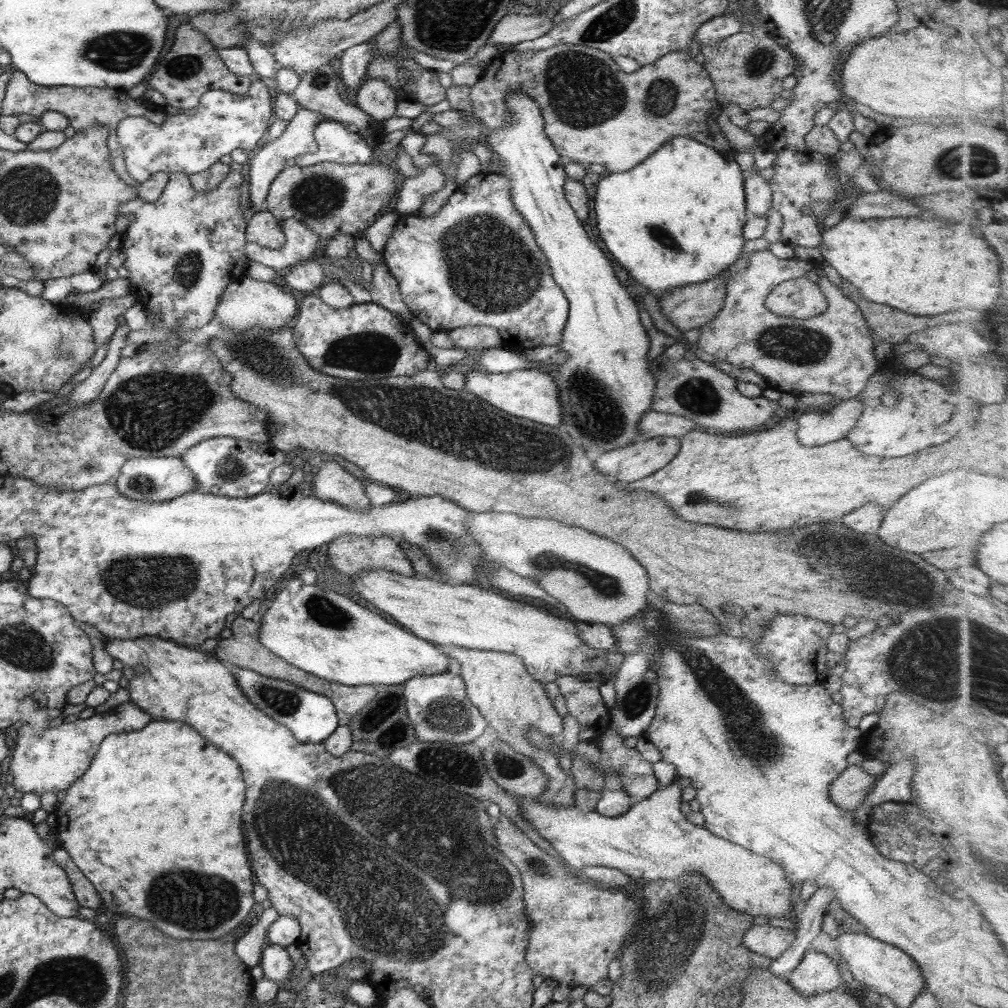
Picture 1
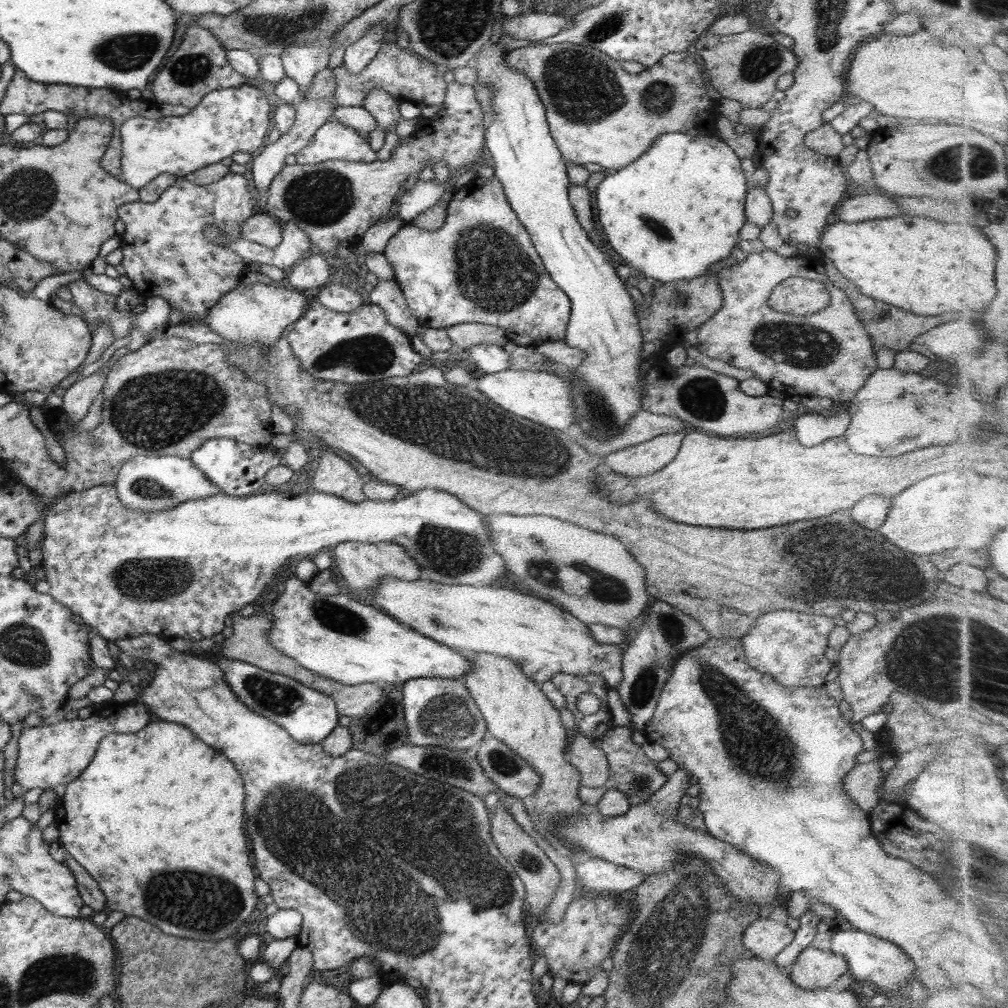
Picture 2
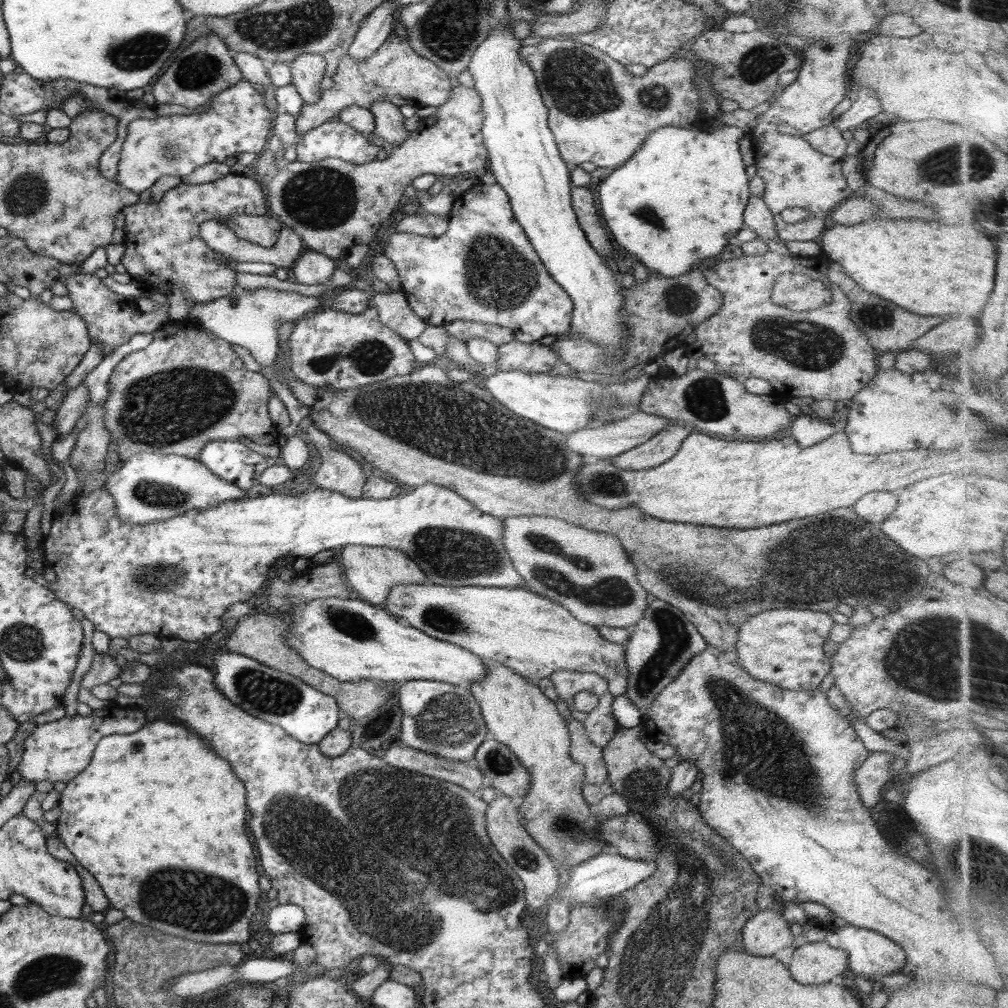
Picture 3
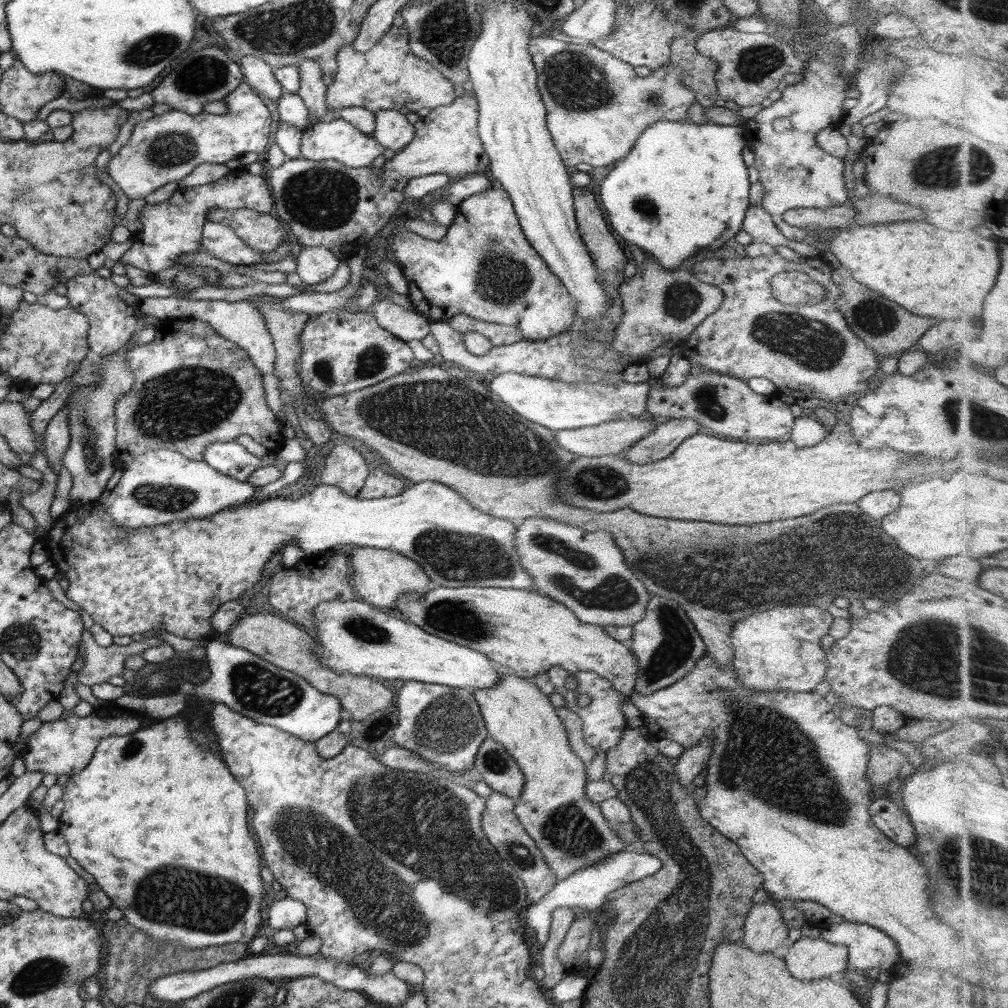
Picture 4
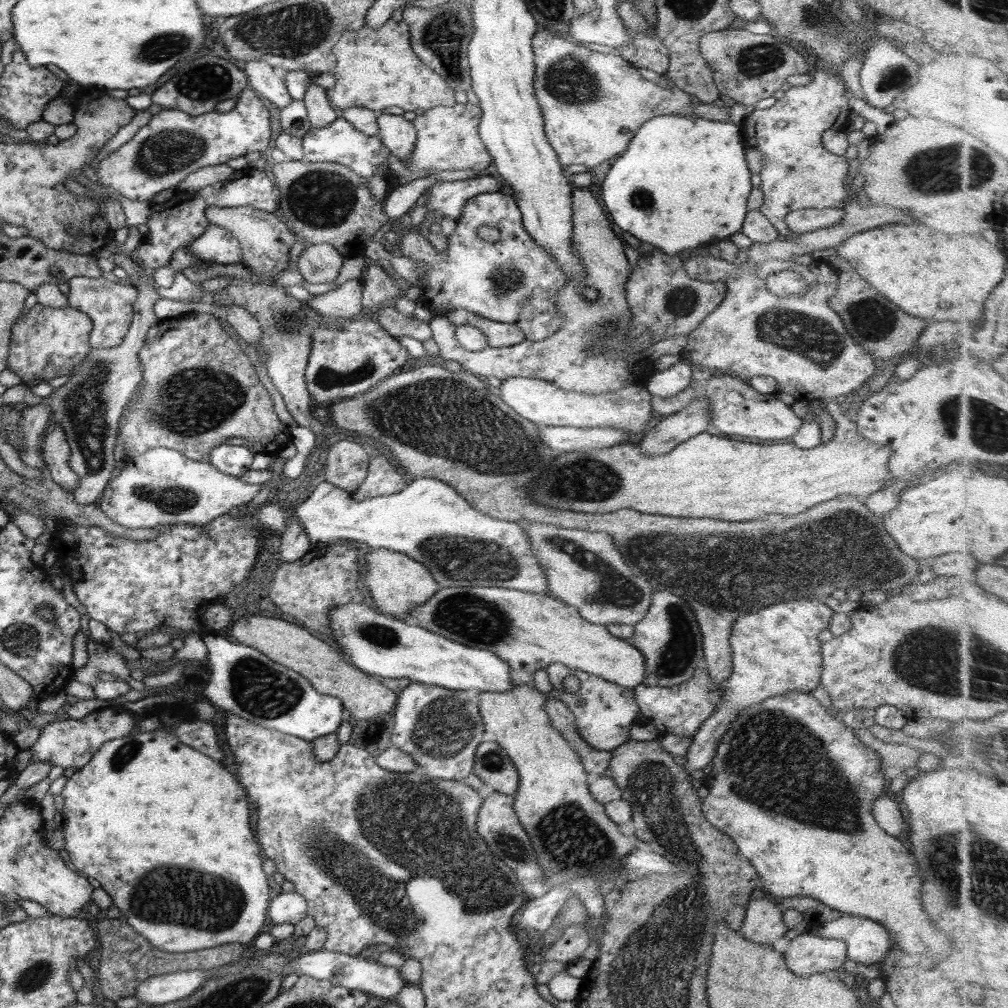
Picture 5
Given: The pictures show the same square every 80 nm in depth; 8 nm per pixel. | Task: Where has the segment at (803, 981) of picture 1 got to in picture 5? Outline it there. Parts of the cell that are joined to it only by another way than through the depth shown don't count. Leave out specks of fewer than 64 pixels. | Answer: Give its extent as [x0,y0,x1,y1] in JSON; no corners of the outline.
[783,932,847,976]

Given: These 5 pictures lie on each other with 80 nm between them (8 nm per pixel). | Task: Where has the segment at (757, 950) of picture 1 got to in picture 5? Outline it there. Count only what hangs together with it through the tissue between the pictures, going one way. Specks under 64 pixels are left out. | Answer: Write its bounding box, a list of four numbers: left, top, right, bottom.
[740,895,789,945]

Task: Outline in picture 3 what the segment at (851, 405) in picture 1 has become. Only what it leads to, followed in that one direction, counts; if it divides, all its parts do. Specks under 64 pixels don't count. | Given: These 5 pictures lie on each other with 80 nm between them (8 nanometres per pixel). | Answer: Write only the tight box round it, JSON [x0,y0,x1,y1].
[791,416,845,447]

